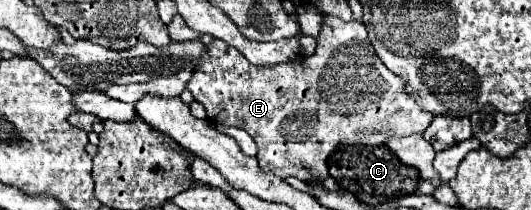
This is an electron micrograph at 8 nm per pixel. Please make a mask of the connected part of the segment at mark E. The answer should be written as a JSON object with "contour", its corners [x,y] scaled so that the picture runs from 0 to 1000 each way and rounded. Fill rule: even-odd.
{"contour":[[[610,81],[595,252],[588,271],[569,271],[569,290],[557,281],[535,310],[475,310],[456,252],[448,252],[448,233],[407,186],[392,214],[392,243],[350,424],[384,500],[399,595],[460,614],[482,671],[482,748],[493,805],[512,814],[531,852],[554,833],[580,881],[603,881],[618,833],[618,748],[637,710],[637,690],[682,690],[682,671],[697,671],[697,652],[712,633],[704,595],[719,595],[719,576],[697,576],[697,519],[674,519],[682,481],[674,481],[674,443],[659,424],[659,348],[667,348],[667,310],[689,310],[689,290],[667,290],[667,271],[689,271],[689,252],[697,252],[697,186],[682,100],[652,110],[637,81]]]}

